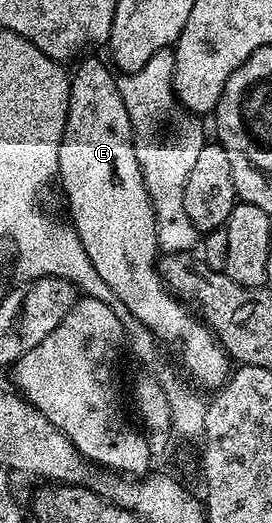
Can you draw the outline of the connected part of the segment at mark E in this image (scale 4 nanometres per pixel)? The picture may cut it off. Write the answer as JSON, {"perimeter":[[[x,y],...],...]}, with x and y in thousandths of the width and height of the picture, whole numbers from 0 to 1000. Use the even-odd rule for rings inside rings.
{"perimeter":[[[301,115],[287,117],[290,132],[257,140],[254,218],[239,226],[239,249],[217,281],[210,344],[232,350],[232,375],[246,380],[246,405],[261,411],[254,426],[298,455],[313,486],[327,486],[327,501],[342,501],[357,524],[371,524],[386,547],[401,547],[401,554],[415,554],[474,585],[482,598],[559,633],[588,660],[618,658],[636,671],[658,673],[676,713],[688,709],[724,732],[750,734],[772,746],[801,746],[835,732],[857,696],[787,635],[673,574],[632,560],[585,524],[577,491],[592,476],[577,463],[570,403],[533,363],[518,317],[504,310],[496,250],[482,247],[474,210],[460,210],[460,195],[445,195],[426,140],[364,115]]]}

